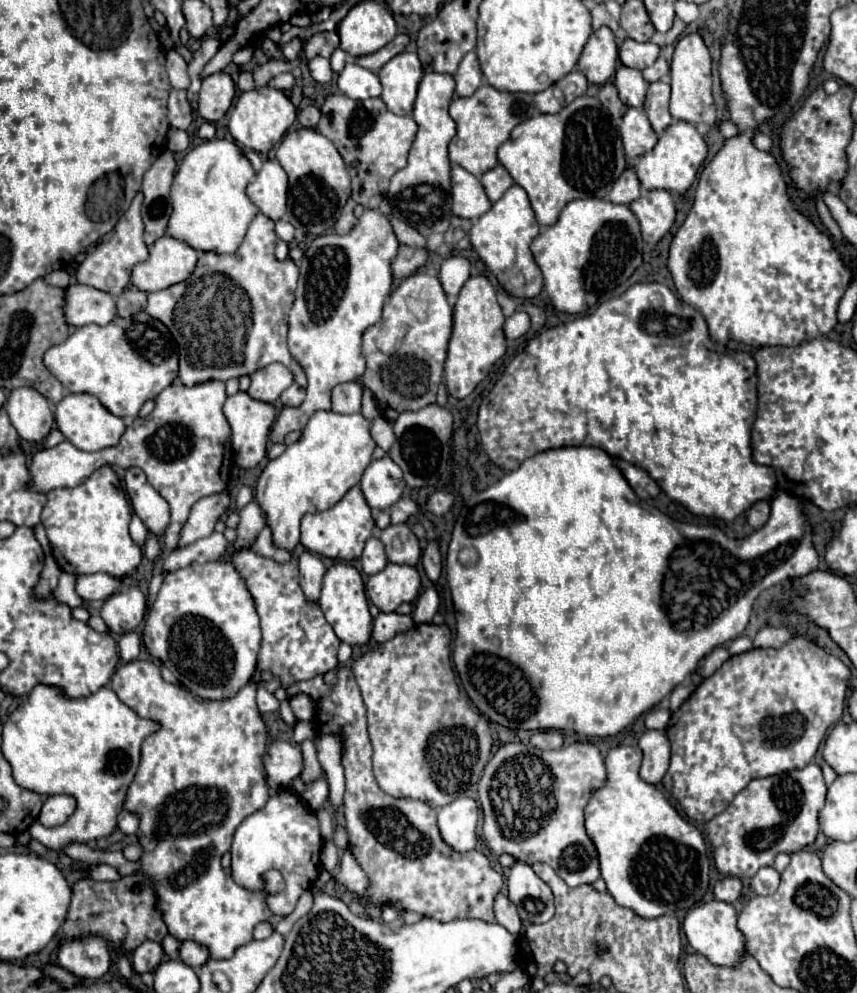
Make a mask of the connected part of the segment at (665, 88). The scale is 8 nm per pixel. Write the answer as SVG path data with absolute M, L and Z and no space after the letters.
M660 80L652 82L648 88L648 94L646 94L646 100L644 100L644 110L658 136L672 122L672 116L668 112L668 100L670 100L670 86Z

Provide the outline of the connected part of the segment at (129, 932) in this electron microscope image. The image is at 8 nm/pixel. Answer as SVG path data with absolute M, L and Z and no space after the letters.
M130 874L114 882L96 882L82 878L72 886L72 904L62 926L62 942L72 938L98 936L104 938L108 948L132 952L146 940L162 942L168 928L156 910L156 896L152 884L142 874Z

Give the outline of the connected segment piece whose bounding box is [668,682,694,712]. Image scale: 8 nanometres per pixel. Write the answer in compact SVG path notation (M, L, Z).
M684 682L684 684L680 684L680 686L676 686L676 690L670 694L670 698L668 698L668 708L674 712L674 710L678 710L680 708L680 704L692 694L692 690L694 690L694 684L692 682Z

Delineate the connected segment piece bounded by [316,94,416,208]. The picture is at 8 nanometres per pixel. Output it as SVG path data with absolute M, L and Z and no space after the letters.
M332 94L322 106L318 128L330 138L352 178L352 200L364 208L378 208L388 192L392 174L406 166L408 150L416 136L416 122L410 116L392 114L380 98L352 100L344 94Z

